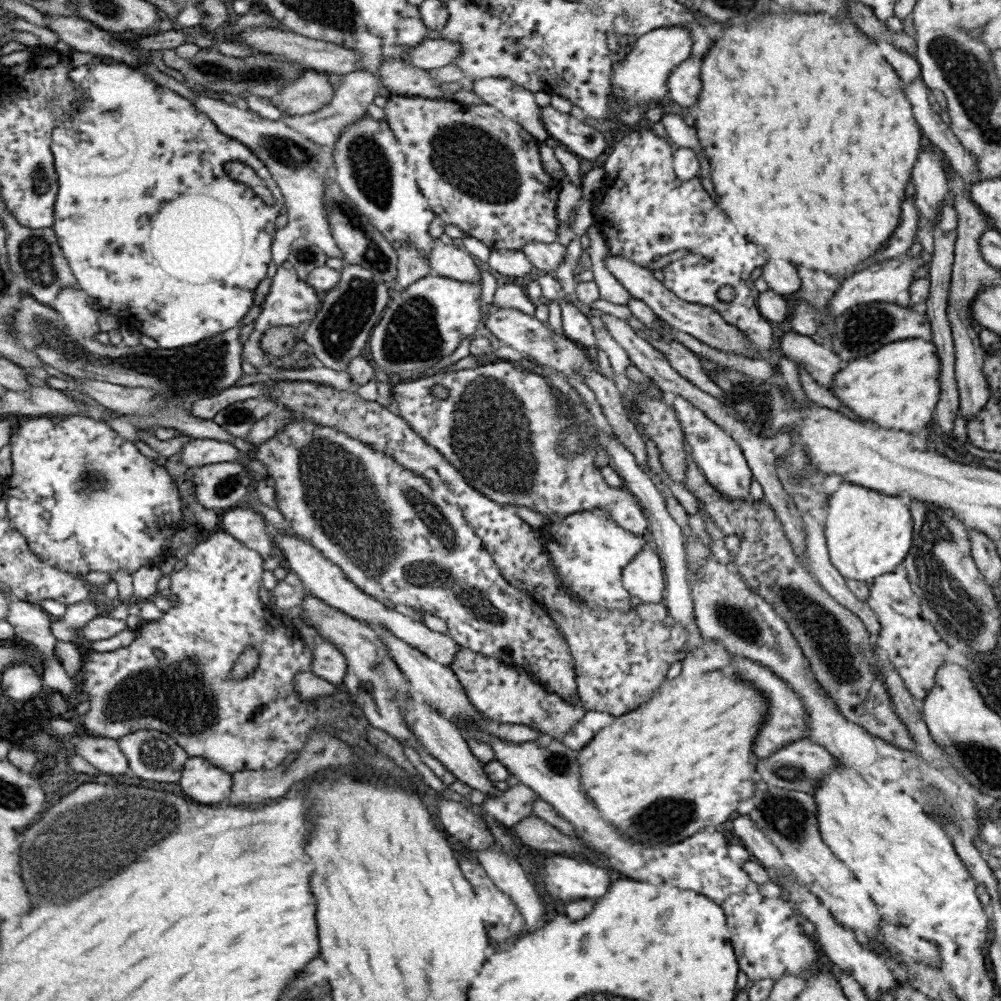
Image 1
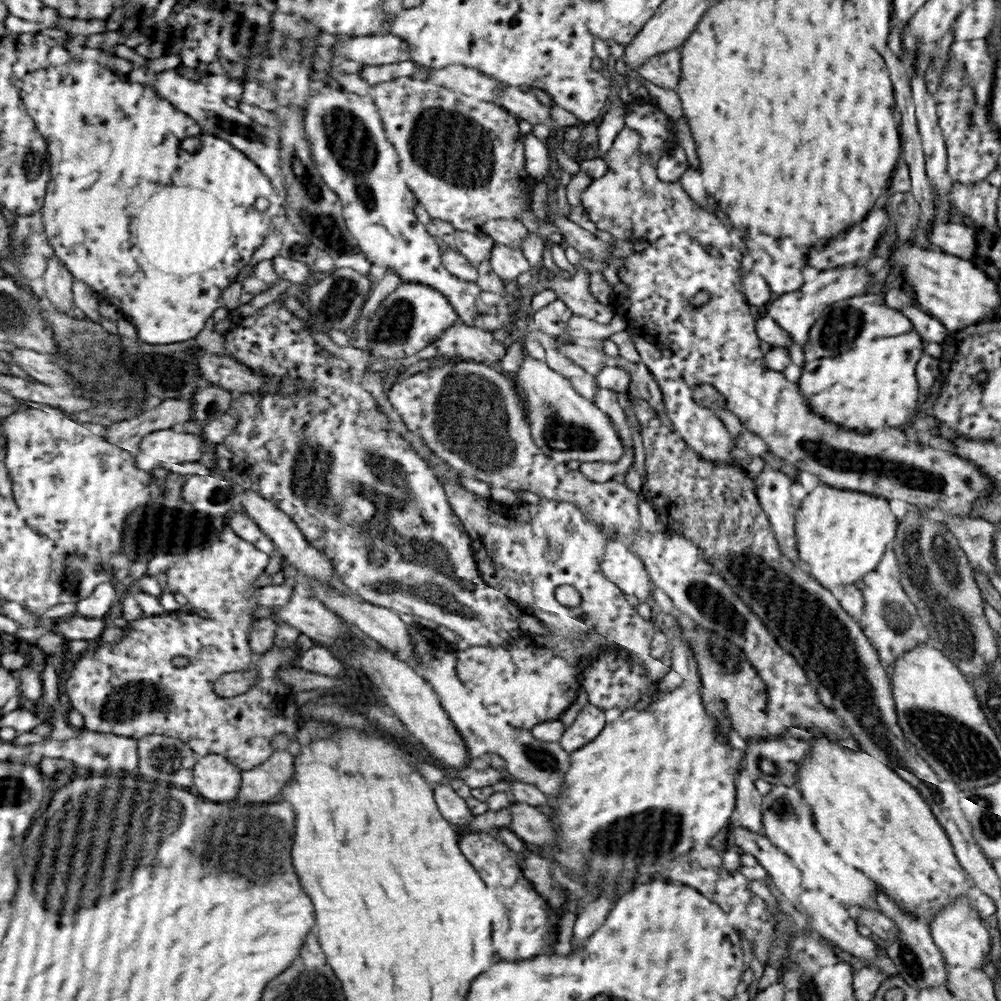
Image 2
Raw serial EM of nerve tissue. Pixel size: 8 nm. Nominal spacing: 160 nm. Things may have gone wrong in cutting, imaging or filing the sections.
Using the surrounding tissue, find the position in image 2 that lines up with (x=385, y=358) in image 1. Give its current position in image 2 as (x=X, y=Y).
(x=374, y=353)

